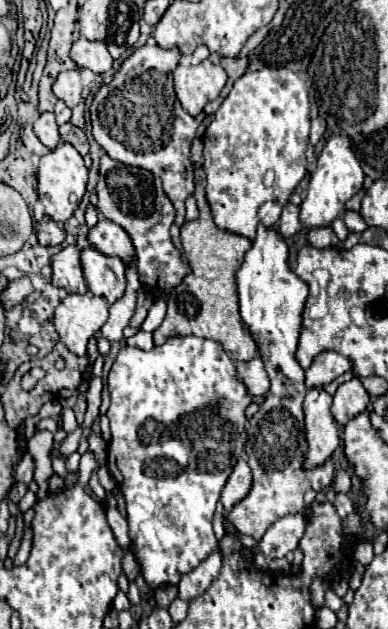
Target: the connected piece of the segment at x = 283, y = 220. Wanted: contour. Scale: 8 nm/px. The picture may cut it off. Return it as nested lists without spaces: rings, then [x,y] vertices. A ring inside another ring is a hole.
[[[288,203],[288,205],[284,207],[282,217],[280,217],[280,227],[278,227],[280,235],[292,237],[292,235],[300,233],[302,225],[300,225],[300,221],[298,221],[298,211],[300,211],[300,209],[298,209],[296,205],[292,205],[292,203]]]

